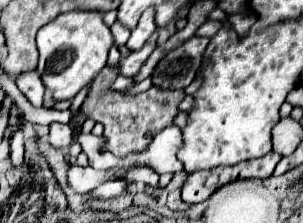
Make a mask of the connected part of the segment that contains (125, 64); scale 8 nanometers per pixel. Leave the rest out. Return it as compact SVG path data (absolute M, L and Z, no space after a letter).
M156 29L139 51L133 52L128 57L120 59L120 74L122 76L132 77L140 70L143 63L154 51L158 37L159 31Z

